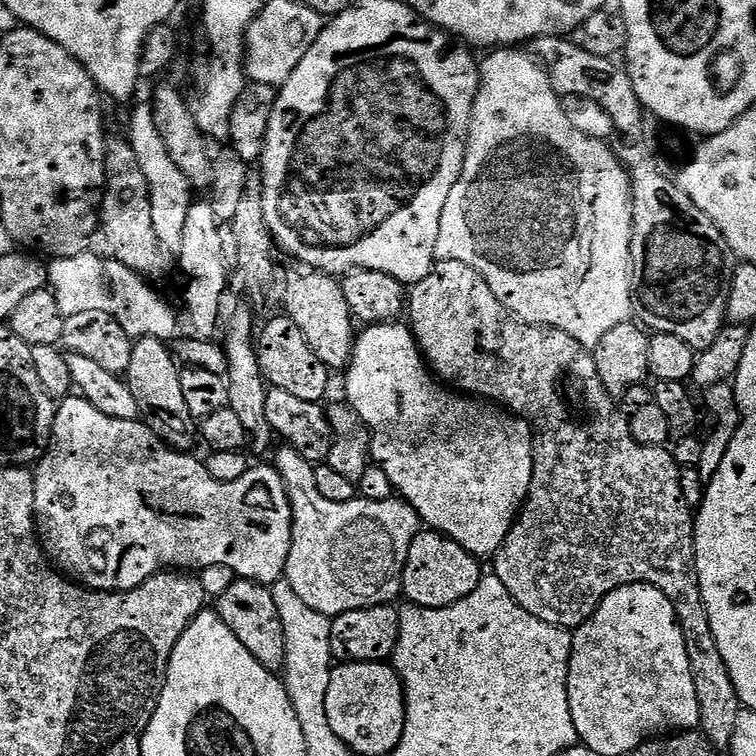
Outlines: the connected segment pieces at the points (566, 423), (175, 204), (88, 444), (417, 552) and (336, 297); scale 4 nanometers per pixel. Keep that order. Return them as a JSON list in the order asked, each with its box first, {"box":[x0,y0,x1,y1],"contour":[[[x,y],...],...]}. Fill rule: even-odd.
[{"box":[406,259,742,750],"contour":[[[437,259],[430,270],[430,274],[426,278],[422,278],[422,282],[411,285],[410,295],[406,300],[406,312],[407,315],[412,315],[410,327],[413,336],[416,337],[416,344],[420,348],[420,355],[424,357],[429,369],[445,385],[451,386],[453,389],[459,390],[469,397],[491,402],[511,412],[512,415],[520,417],[521,420],[527,420],[532,425],[534,443],[532,445],[532,477],[530,478],[528,498],[525,500],[523,508],[520,509],[512,525],[510,534],[506,534],[502,546],[496,551],[494,557],[494,563],[496,563],[494,575],[502,582],[502,586],[506,586],[506,590],[510,590],[514,602],[518,602],[518,606],[522,606],[522,610],[534,614],[534,618],[542,618],[542,622],[550,622],[550,626],[558,626],[565,630],[580,628],[594,615],[597,606],[616,588],[621,588],[627,584],[652,584],[658,590],[662,590],[662,594],[666,594],[666,598],[670,598],[670,602],[678,614],[678,622],[682,626],[682,634],[686,638],[686,654],[690,658],[690,670],[694,678],[694,690],[698,694],[698,710],[700,711],[699,731],[703,732],[704,736],[717,750],[727,749],[734,735],[734,724],[738,719],[738,714],[742,711],[742,705],[738,694],[734,690],[734,682],[730,678],[730,670],[726,666],[726,662],[716,645],[712,627],[708,625],[706,606],[700,593],[700,583],[698,582],[698,574],[696,573],[694,512],[693,509],[688,508],[686,500],[682,496],[682,485],[679,481],[681,468],[676,464],[673,453],[667,447],[648,448],[645,444],[639,444],[633,436],[627,434],[621,434],[616,441],[612,441],[611,434],[604,431],[611,426],[612,415],[614,417],[617,415],[618,404],[613,396],[608,393],[606,386],[602,386],[600,379],[590,371],[589,349],[584,348],[574,338],[570,338],[570,334],[566,334],[562,330],[558,330],[557,328],[541,328],[538,324],[525,324],[523,320],[517,320],[508,311],[506,306],[502,306],[502,302],[498,302],[498,298],[494,298],[494,290],[490,290],[490,286],[486,286],[486,282],[473,268],[466,266],[466,262]],[[567,372],[574,379],[580,380],[581,386],[584,387],[584,400],[588,403],[589,410],[596,415],[592,420],[592,428],[588,424],[583,424],[580,420],[540,420],[540,408],[550,407],[559,398],[560,379]],[[592,436],[596,440],[601,440],[601,444],[596,444],[592,448]]]},{"box":[126,102,194,249],"contour":[[[144,102],[133,110],[132,125],[126,129],[126,135],[134,146],[138,166],[142,166],[142,174],[146,174],[154,230],[158,230],[158,238],[165,249],[179,249],[182,234],[186,230],[186,214],[190,214],[190,206],[194,202],[194,189],[182,174],[182,170],[178,170],[178,166],[174,166],[174,162],[170,159],[170,150],[166,150],[166,142],[162,142],[162,134],[158,134],[151,103]]]},{"box":[34,394,292,592],"contour":[[[71,394],[59,401],[50,446],[44,457],[35,465],[34,475],[38,536],[48,559],[61,573],[67,574],[73,581],[79,582],[85,588],[91,588],[94,592],[129,592],[142,586],[142,582],[146,582],[157,572],[165,570],[203,570],[206,567],[228,566],[239,579],[267,586],[283,577],[292,541],[292,507],[286,486],[275,466],[252,466],[246,474],[242,474],[242,478],[234,482],[218,482],[209,474],[208,465],[203,459],[195,460],[188,452],[178,452],[174,448],[169,448],[140,420],[110,418],[83,396]]]},{"box":[403,530,481,608],"contour":[[[422,530],[414,538],[410,554],[406,554],[403,599],[423,608],[445,608],[462,602],[462,598],[474,594],[481,582],[480,564],[477,557],[471,556],[461,544],[443,532]]]},{"box":[282,266,358,370],"contour":[[[296,266],[284,280],[282,312],[292,319],[298,330],[302,330],[306,342],[310,342],[310,350],[314,350],[314,354],[322,358],[329,370],[347,369],[348,363],[352,360],[352,350],[356,346],[358,328],[354,323],[350,306],[346,306],[344,289],[337,277],[318,272],[315,268]]]}]

